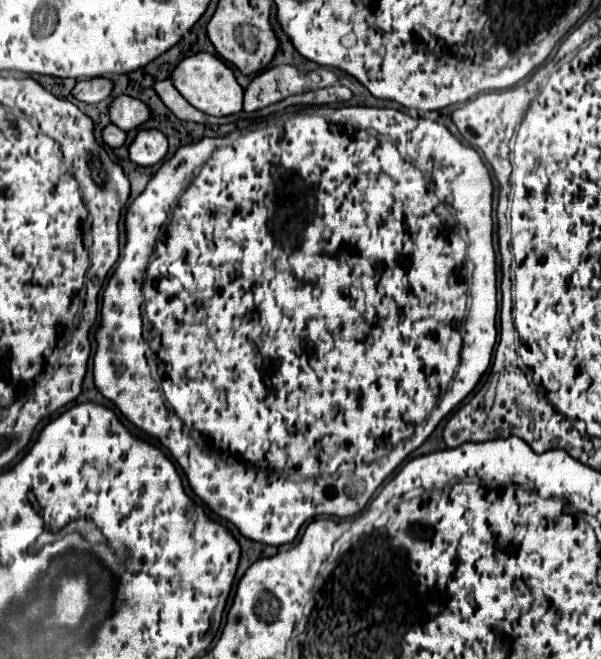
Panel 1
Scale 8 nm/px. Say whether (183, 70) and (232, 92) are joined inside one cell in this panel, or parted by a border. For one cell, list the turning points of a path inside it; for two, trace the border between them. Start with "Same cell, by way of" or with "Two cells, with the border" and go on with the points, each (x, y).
Same cell, by way of (207, 80)

